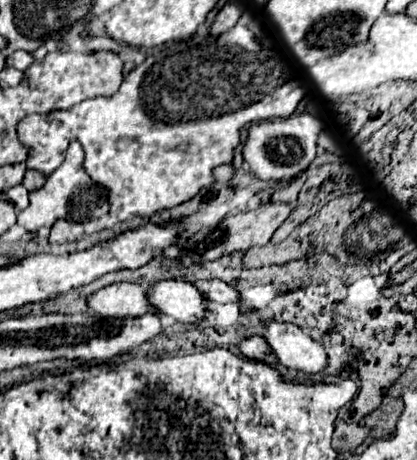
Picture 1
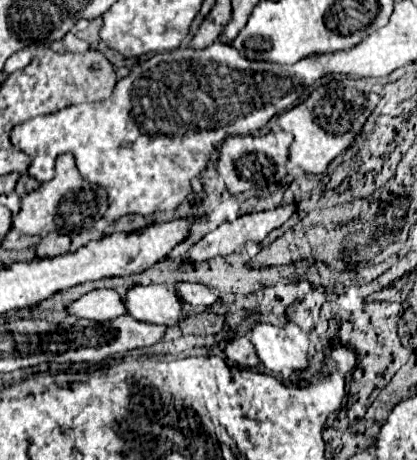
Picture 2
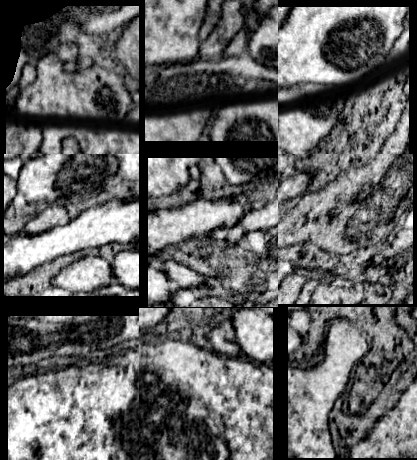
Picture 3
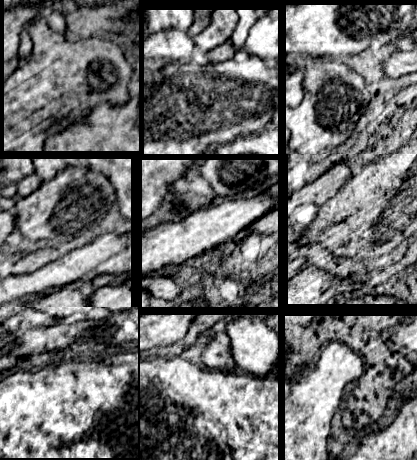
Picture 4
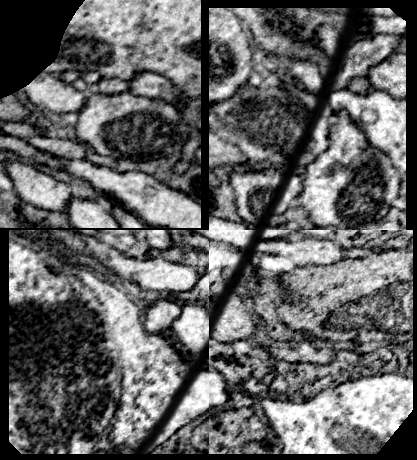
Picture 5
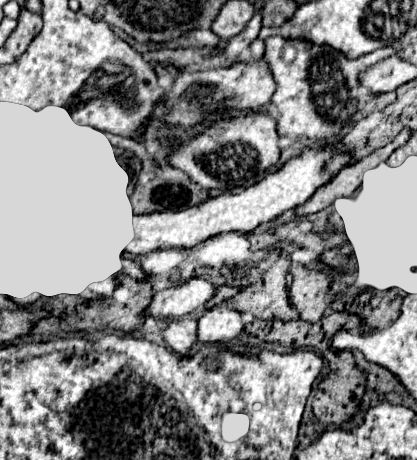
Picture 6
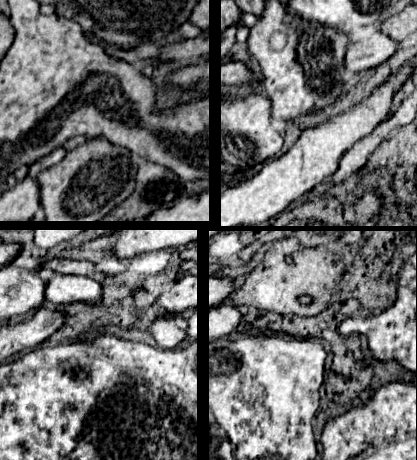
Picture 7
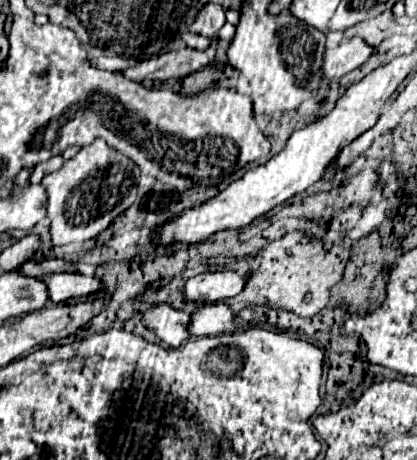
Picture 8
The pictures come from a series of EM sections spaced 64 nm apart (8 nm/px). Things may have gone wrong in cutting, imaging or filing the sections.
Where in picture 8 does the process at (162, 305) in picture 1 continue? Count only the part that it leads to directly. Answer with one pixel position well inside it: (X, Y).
(64, 287)

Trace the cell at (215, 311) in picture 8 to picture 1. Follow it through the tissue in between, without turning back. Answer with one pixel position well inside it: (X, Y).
(294, 349)

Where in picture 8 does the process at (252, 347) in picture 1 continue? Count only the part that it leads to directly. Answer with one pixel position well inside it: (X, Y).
(168, 323)

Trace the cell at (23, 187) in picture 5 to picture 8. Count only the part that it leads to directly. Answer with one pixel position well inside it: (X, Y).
(14, 294)

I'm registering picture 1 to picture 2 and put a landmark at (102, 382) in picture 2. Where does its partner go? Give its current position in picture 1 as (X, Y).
(108, 377)

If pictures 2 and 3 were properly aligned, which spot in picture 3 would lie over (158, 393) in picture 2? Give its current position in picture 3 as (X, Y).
(150, 381)

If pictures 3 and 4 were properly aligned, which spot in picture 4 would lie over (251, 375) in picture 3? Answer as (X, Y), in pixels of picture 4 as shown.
(259, 393)

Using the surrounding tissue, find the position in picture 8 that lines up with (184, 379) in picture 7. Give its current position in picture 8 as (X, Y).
(196, 380)

